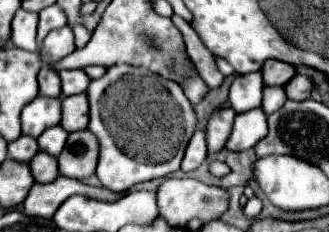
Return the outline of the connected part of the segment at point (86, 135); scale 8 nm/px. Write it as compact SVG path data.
M78 130L68 136L68 142L58 156L60 174L68 178L88 178L94 174L98 164L98 138L90 130Z

